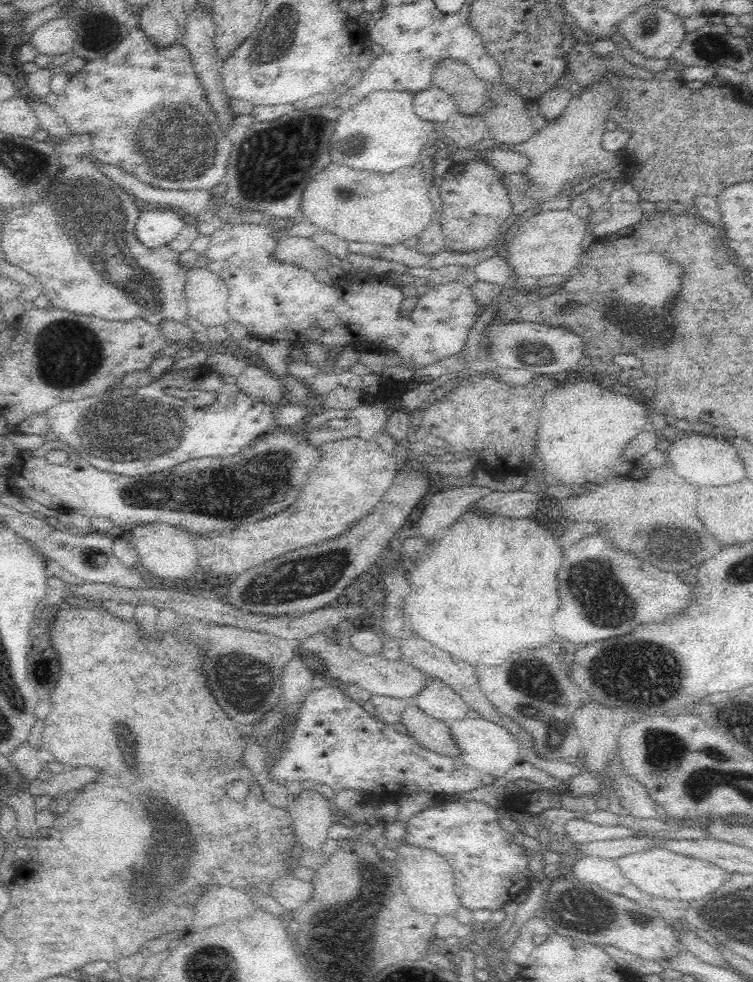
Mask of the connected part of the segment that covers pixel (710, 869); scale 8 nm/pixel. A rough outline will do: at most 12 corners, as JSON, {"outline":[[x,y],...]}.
{"outline":[[660,849],[614,859],[642,892],[700,900],[730,873]]}

